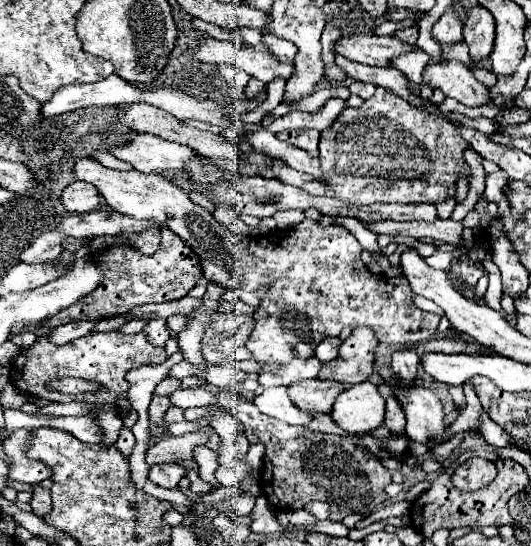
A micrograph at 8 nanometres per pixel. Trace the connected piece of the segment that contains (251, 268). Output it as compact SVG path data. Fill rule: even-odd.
M79 159L75 165L75 177L95 185L113 211L129 215L133 219L155 221L179 235L195 251L201 263L203 277L211 279L211 283L219 283L219 287L225 289L249 289L261 297L259 309L253 315L253 331L247 339L247 349L259 363L287 363L291 359L309 359L313 357L313 351L321 339L329 335L337 337L343 327L371 327L379 343L399 347L425 343L435 335L439 315L421 311L411 305L413 291L405 277L385 279L383 275L373 275L361 261L359 241L341 225L321 227L317 221L305 219L293 229L273 231L245 241L233 235L219 221L215 221L215 217L207 209L191 203L183 189L155 173L145 175L139 171L113 171L103 167L95 159Z

